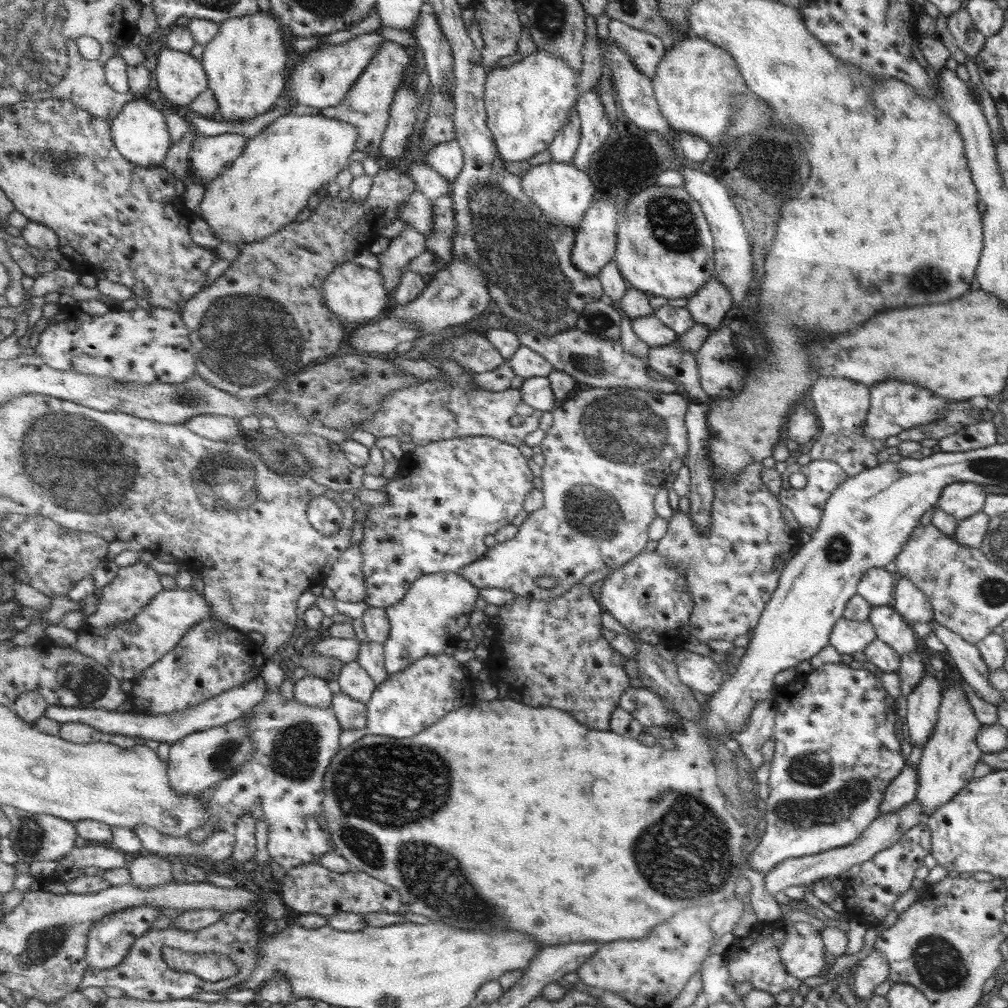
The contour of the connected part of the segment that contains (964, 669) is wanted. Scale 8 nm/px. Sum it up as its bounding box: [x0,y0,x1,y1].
[929,618,1002,706]

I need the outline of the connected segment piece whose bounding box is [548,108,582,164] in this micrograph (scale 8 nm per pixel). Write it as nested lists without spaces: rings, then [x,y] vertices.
[[[576,108],[571,112],[568,124],[558,132],[548,150],[553,154],[553,161],[572,164],[580,145],[582,123]]]

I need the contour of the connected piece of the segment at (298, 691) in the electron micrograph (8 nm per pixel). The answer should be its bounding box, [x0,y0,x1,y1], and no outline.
[294,675,334,708]

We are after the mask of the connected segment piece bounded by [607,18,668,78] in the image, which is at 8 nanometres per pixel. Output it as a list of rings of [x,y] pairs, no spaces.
[[[610,19],[608,40],[615,40],[634,59],[638,70],[654,77],[658,65],[668,52],[666,40],[622,20]]]

